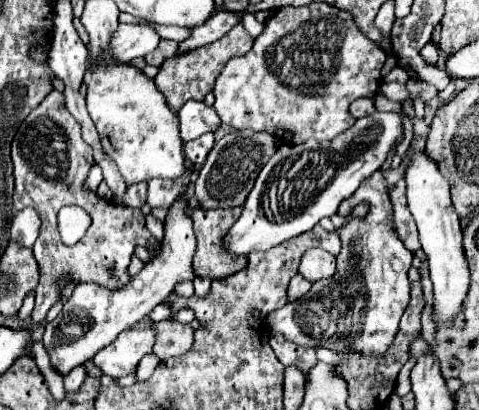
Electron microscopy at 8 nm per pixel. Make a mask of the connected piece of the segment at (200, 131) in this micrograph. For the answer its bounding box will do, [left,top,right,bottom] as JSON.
[180,101,220,141]

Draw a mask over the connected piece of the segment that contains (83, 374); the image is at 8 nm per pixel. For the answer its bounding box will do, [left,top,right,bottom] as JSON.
[64,365,88,391]

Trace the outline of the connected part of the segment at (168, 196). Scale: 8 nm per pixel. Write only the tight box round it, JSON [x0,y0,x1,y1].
[148,175,188,209]

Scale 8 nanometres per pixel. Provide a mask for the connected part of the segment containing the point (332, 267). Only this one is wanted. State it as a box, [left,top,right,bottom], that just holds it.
[300,249,336,281]

